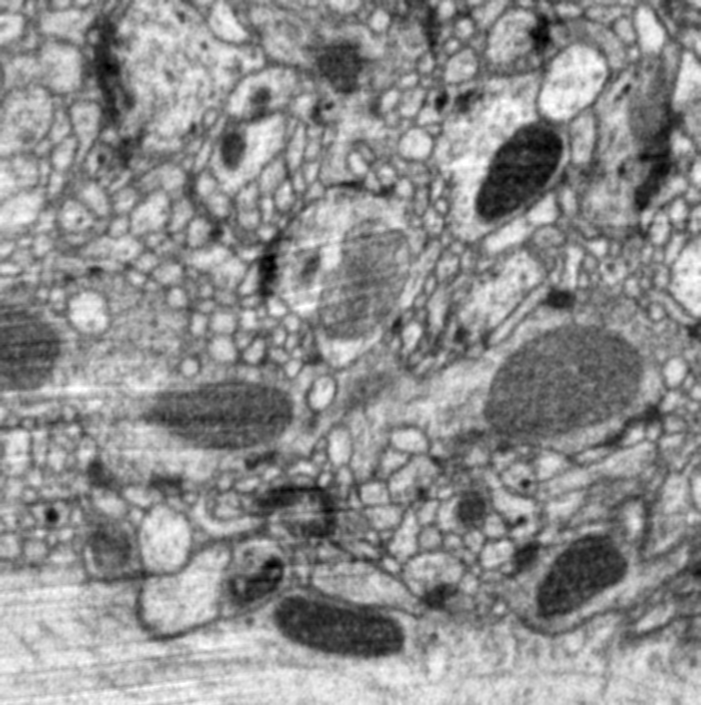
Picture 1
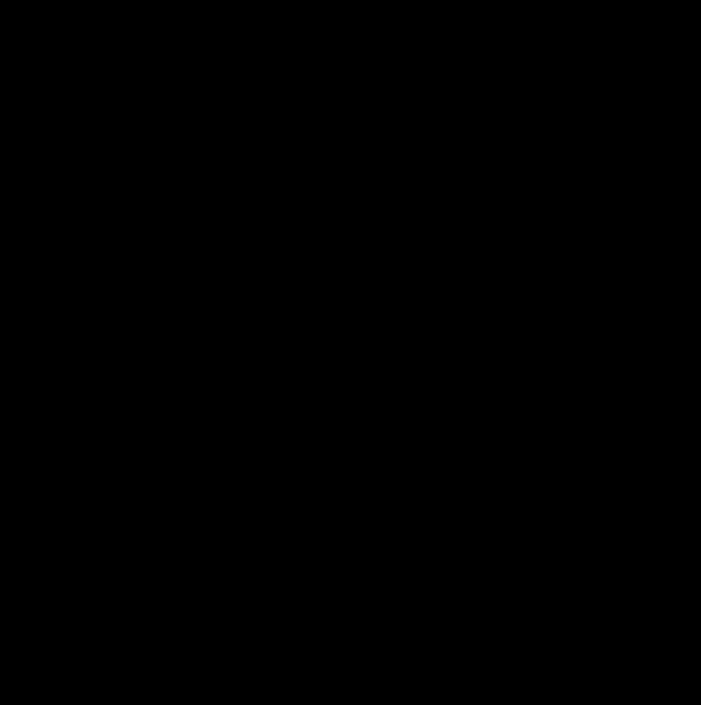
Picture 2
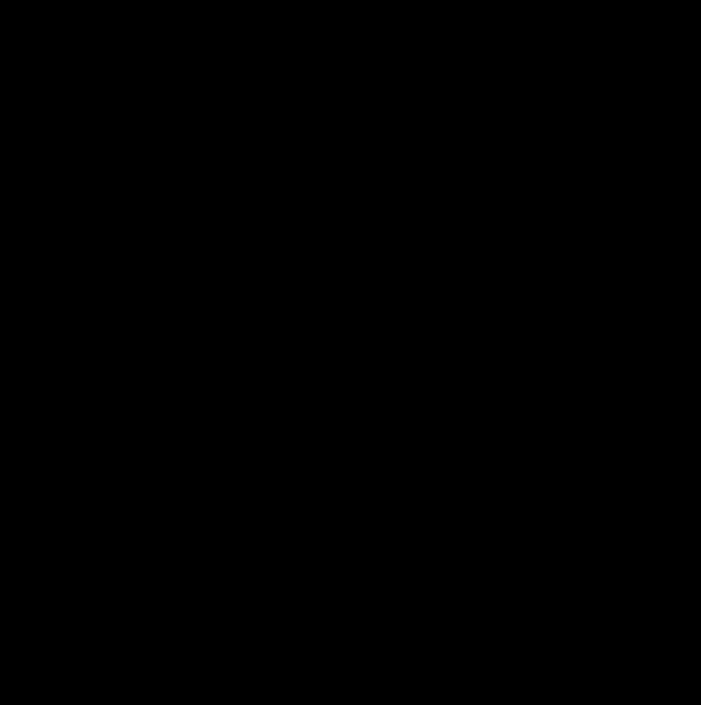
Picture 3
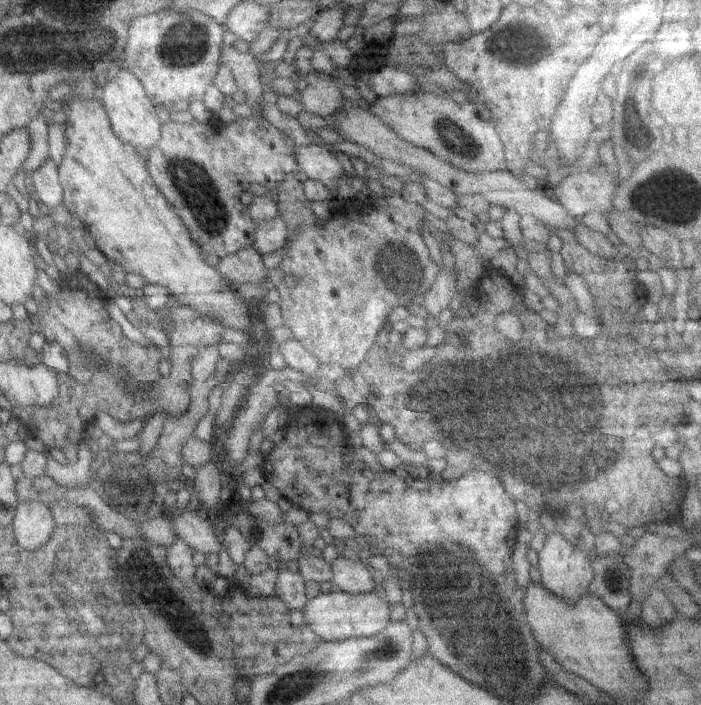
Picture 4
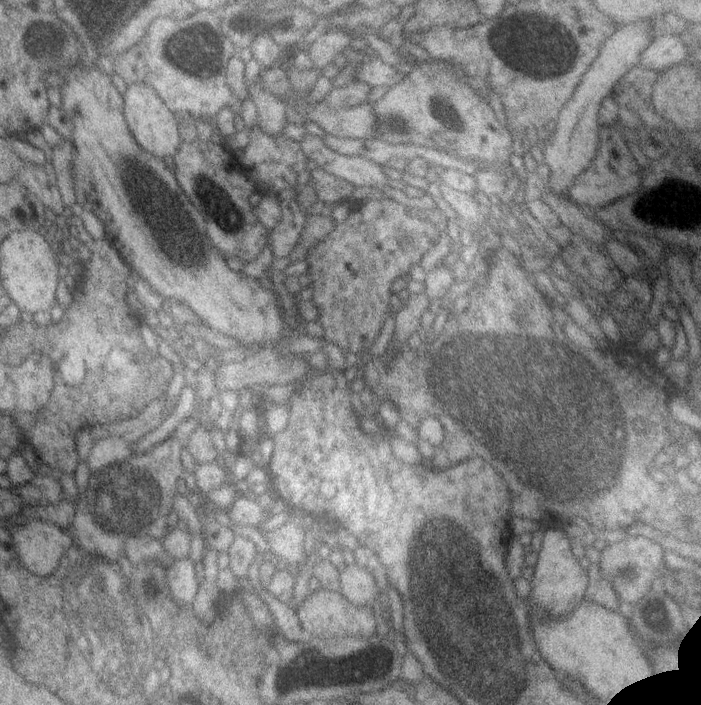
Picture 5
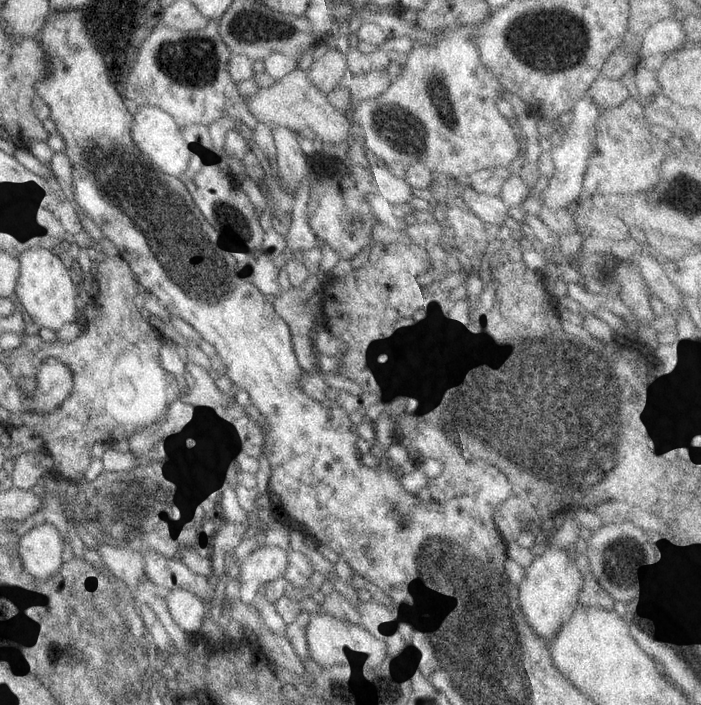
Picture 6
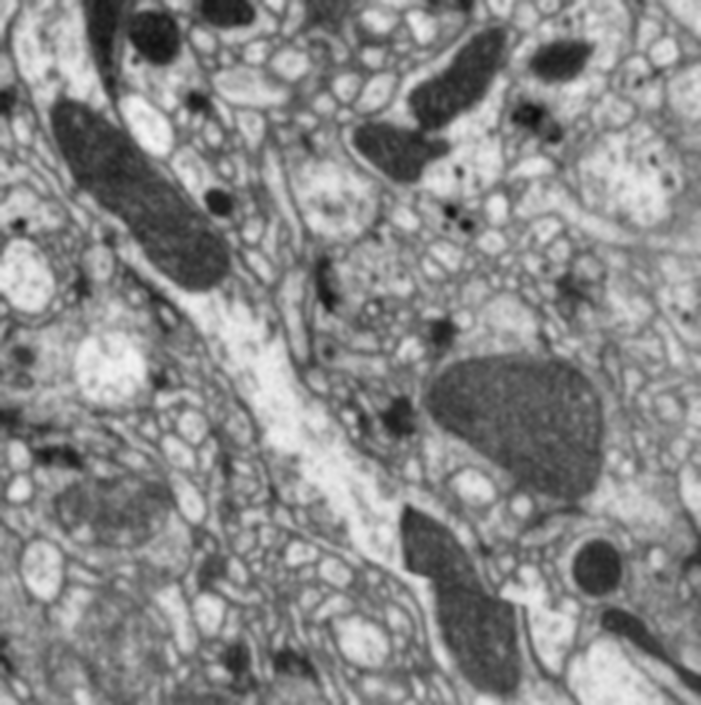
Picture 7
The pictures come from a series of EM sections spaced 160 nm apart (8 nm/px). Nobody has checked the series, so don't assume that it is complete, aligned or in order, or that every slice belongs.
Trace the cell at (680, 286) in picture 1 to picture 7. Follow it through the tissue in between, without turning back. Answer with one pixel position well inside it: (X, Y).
(21, 275)

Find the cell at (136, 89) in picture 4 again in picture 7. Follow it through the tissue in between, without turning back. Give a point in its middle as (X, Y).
(150, 131)

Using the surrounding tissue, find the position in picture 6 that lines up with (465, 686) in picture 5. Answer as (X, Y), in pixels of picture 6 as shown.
(472, 699)

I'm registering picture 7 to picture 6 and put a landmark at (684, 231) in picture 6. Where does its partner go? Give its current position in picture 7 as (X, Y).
(670, 255)

